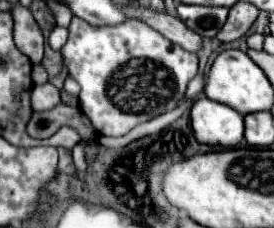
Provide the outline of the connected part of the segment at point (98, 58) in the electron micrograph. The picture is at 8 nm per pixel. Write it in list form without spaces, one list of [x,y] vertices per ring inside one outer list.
[[[72,17],[68,43],[62,47],[68,73],[80,83],[80,109],[98,135],[122,137],[136,125],[172,111],[186,93],[188,81],[198,73],[196,53],[184,51],[142,21],[94,27]]]

